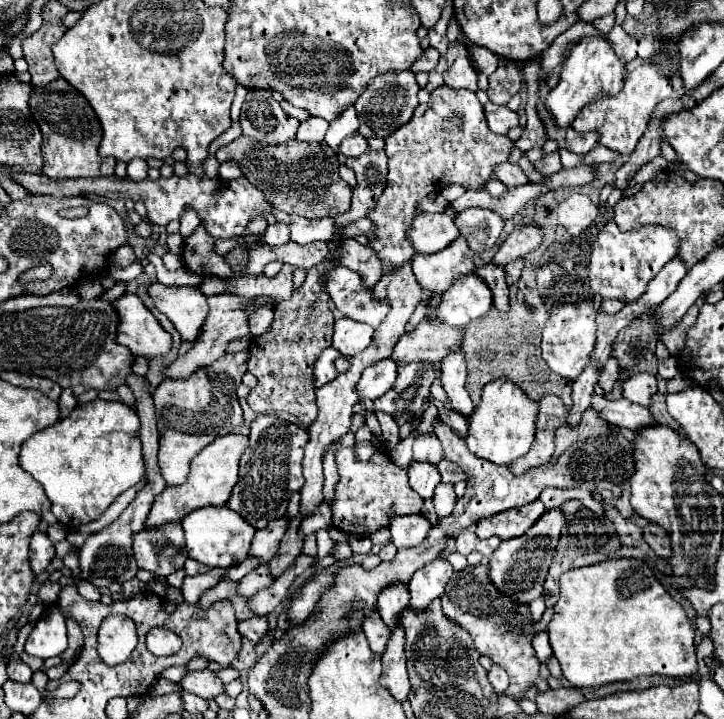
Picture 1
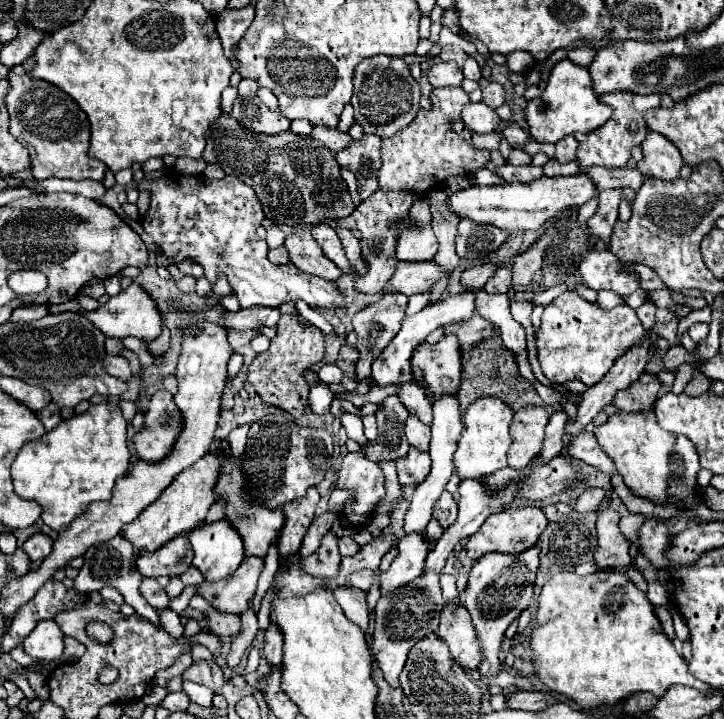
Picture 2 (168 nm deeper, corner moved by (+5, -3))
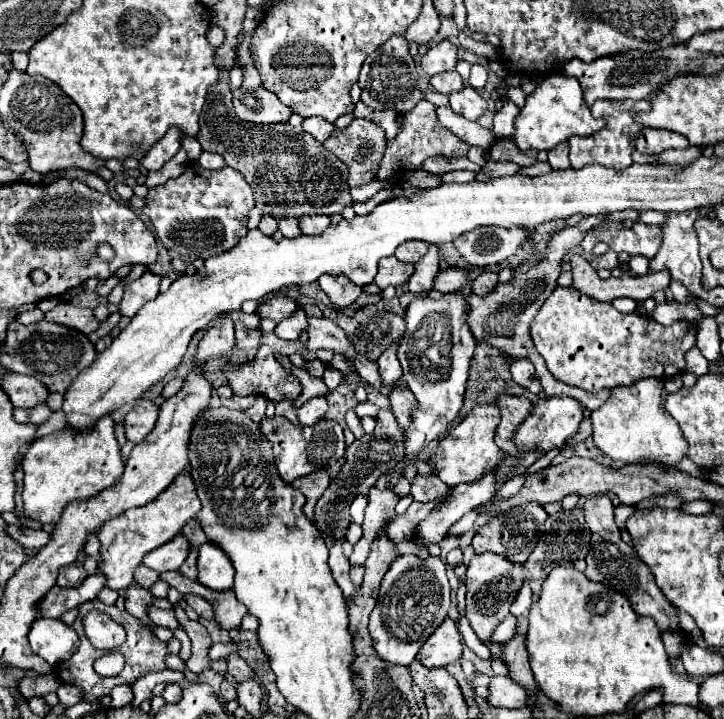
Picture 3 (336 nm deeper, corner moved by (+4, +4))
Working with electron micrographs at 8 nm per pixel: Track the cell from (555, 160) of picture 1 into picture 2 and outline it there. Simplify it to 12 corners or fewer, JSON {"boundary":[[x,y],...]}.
{"boundary":[[504,164],[494,170],[506,182],[542,178],[542,168]]}

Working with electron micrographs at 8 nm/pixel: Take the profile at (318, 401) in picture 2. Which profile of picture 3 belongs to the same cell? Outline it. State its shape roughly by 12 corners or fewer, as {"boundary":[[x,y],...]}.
{"boundary":[[317,395],[301,405],[301,425],[315,425],[325,417],[327,397]]}

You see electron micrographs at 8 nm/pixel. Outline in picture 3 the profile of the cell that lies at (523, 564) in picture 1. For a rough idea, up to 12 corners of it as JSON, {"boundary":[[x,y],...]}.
{"boundary":[[495,553],[467,567],[467,619],[479,641],[525,583],[525,565]]}

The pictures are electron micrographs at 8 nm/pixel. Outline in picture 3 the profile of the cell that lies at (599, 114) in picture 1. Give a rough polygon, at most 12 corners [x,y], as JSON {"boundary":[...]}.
{"boundary":[[599,99],[593,117],[607,127],[569,139],[573,169],[633,165],[635,111],[651,103]]}

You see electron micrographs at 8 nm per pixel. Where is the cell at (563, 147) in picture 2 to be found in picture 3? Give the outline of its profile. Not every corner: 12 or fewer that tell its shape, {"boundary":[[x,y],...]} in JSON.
{"boundary":[[563,141],[549,151],[553,169],[569,167],[569,145]]}

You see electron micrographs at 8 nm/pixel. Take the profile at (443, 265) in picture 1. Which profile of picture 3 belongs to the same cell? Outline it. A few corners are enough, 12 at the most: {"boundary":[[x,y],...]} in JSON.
{"boundary":[[395,255],[379,261],[375,285],[401,287],[415,271]]}

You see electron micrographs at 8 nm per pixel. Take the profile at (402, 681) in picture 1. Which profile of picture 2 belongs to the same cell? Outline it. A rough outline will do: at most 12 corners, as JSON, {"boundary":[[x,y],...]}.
{"boundary":[[424,572],[376,604],[372,654],[398,688],[410,648],[438,630],[440,576]]}

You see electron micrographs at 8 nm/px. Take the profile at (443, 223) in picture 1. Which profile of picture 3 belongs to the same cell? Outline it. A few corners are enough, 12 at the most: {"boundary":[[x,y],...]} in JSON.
{"boundary":[[405,241],[395,257],[405,263],[417,263],[427,251],[425,241]]}

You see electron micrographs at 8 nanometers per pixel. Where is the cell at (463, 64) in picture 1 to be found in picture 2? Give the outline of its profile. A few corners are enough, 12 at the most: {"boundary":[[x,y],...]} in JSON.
{"boundary":[[438,62],[428,72],[428,82],[460,86],[462,70],[456,62]]}

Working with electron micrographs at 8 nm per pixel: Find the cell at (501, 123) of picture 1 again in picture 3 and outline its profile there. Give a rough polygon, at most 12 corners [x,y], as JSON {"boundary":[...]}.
{"boundary":[[473,87],[449,95],[449,107],[469,121],[487,111]]}

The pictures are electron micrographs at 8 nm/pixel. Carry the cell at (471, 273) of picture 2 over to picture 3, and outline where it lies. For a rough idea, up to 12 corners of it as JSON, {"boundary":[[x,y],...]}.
{"boundary":[[449,267],[435,279],[443,293],[461,291],[471,279],[469,269]]}

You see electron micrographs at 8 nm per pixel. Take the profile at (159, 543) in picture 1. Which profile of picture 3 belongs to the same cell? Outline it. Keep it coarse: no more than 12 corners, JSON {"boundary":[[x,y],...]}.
{"boundary":[[183,533],[143,557],[143,565],[177,571],[189,555]]}

